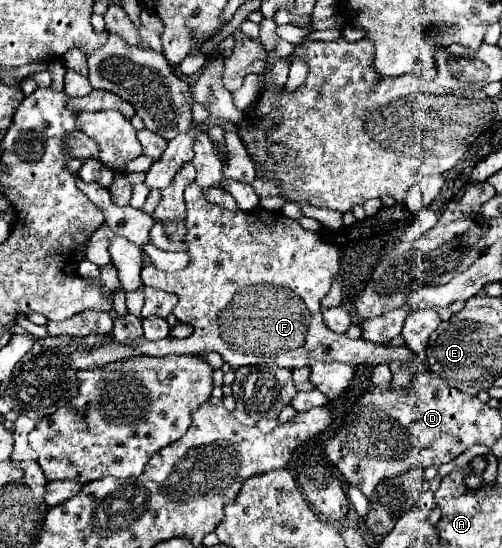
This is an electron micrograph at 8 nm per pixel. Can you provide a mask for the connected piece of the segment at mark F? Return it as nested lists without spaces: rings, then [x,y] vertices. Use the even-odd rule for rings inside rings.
[[[191,183],[185,191],[187,203],[187,237],[185,243],[189,245],[191,265],[177,273],[161,273],[149,263],[143,273],[143,285],[157,287],[163,291],[171,291],[179,297],[175,313],[179,321],[193,325],[193,333],[187,339],[165,337],[157,341],[147,341],[145,337],[125,339],[123,345],[133,345],[135,355],[151,355],[151,357],[165,357],[165,355],[207,355],[211,351],[223,355],[223,359],[233,367],[239,369],[241,365],[257,365],[257,363],[277,363],[279,367],[297,369],[297,367],[311,367],[317,361],[323,363],[349,363],[353,367],[377,367],[377,365],[391,365],[399,361],[403,365],[421,363],[415,353],[409,353],[405,345],[391,347],[385,343],[369,343],[363,339],[349,339],[345,333],[333,333],[321,317],[321,299],[327,295],[333,277],[339,273],[339,249],[333,243],[325,243],[319,233],[307,231],[299,225],[299,221],[285,217],[281,211],[229,211],[221,205],[209,203],[203,197],[203,189]]]

